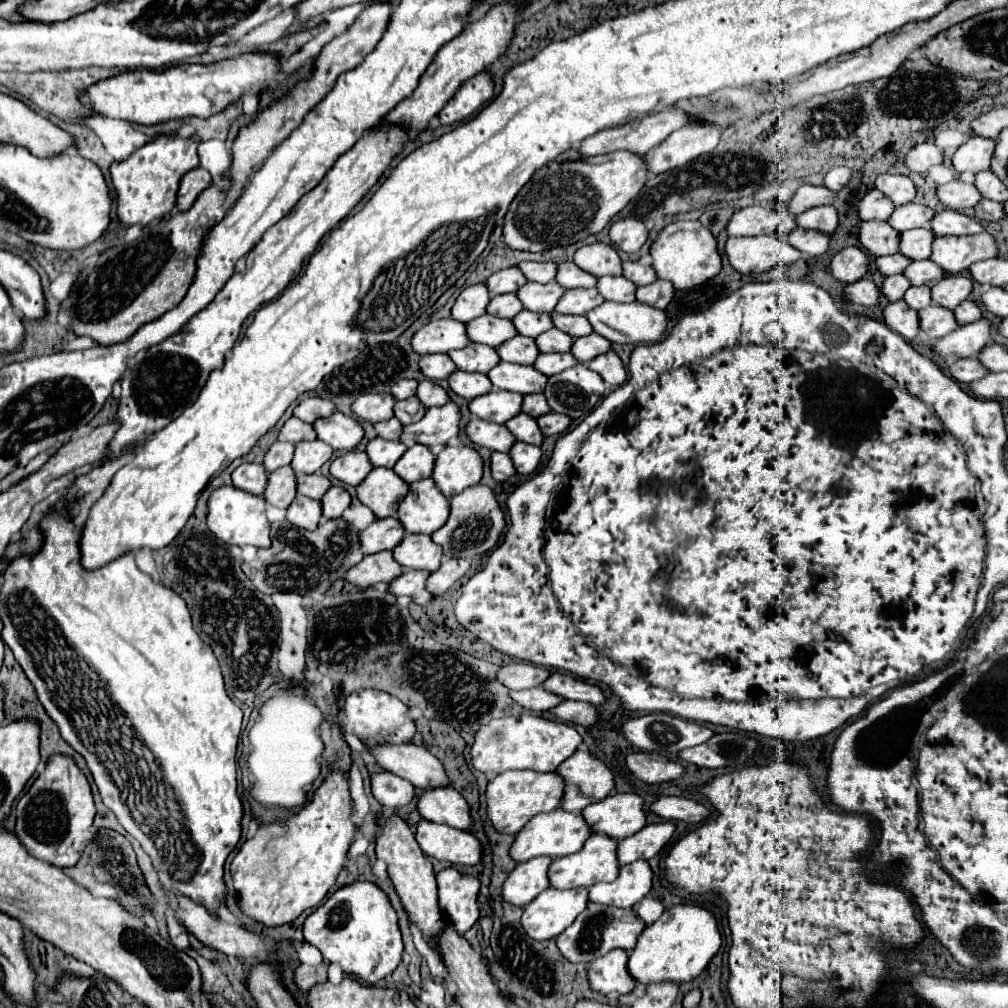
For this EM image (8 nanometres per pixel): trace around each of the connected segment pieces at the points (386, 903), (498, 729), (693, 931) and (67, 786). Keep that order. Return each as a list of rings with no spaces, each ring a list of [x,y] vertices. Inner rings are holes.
[[[354,882],[326,898],[326,902],[306,918],[304,940],[316,946],[326,962],[338,964],[348,976],[356,976],[370,986],[390,976],[404,952],[396,912],[388,896],[372,882]]]
[[[520,714],[518,718],[500,718],[482,726],[474,734],[470,758],[472,766],[484,774],[500,774],[504,770],[554,772],[566,758],[576,752],[580,744],[582,736],[574,730],[574,726],[534,714]]]
[[[690,904],[674,906],[666,910],[652,926],[648,926],[640,934],[638,944],[628,960],[628,972],[638,984],[644,986],[658,982],[670,982],[670,984],[692,982],[702,974],[712,956],[718,952],[720,942],[722,940],[716,920],[708,910]]]
[[[52,756],[44,774],[16,804],[16,836],[34,858],[58,868],[70,868],[76,866],[86,844],[94,838],[90,830],[94,812],[92,792],[84,774],[70,758]]]

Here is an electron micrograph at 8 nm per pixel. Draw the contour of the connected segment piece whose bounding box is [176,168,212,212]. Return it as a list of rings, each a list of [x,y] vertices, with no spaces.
[[[194,168],[188,174],[182,176],[180,180],[180,190],[178,190],[178,202],[176,206],[180,208],[180,212],[186,212],[192,208],[194,200],[198,198],[198,194],[202,190],[206,190],[212,184],[210,172],[204,168]]]

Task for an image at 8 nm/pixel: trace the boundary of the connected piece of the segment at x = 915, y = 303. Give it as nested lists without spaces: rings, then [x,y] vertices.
[[[910,286],[906,290],[906,294],[904,294],[904,300],[914,310],[926,308],[926,306],[932,304],[932,300],[930,300],[930,288],[928,286]]]

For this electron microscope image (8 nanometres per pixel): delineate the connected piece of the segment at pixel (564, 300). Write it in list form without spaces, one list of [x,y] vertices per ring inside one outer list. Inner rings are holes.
[[[574,288],[566,290],[554,308],[560,314],[586,314],[600,306],[604,298],[596,292],[596,288]]]

